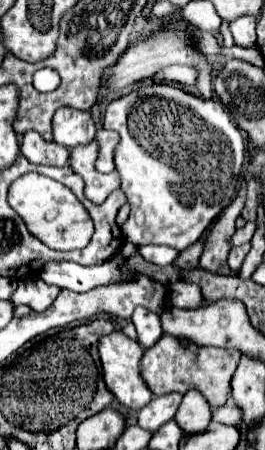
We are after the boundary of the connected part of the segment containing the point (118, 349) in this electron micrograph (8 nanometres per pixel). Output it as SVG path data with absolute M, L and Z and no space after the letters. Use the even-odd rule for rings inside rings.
M114 331L110 335L100 337L98 341L98 353L100 353L100 363L102 363L102 377L108 387L108 391L124 405L134 411L140 411L150 399L152 393L146 387L144 379L140 377L140 359L144 355L144 349L140 347L138 341L126 337L122 331Z

